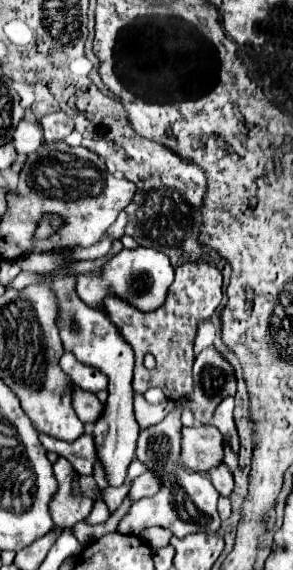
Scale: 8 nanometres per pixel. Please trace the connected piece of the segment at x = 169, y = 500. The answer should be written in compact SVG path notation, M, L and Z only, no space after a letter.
M177 406L173 412L169 412L165 416L165 420L141 430L141 434L139 434L135 458L139 462L143 462L151 472L153 470L157 472L161 488L157 494L143 498L141 502L135 502L129 508L129 512L121 518L121 522L117 526L117 532L121 532L121 534L135 534L137 536L145 528L161 526L161 528L171 530L177 538L185 538L187 534L193 534L193 532L217 532L217 528L221 524L221 518L217 514L219 492L215 490L211 480L205 474L187 472L183 468L183 464L179 462L181 428L183 428L179 422L181 408L183 406Z

